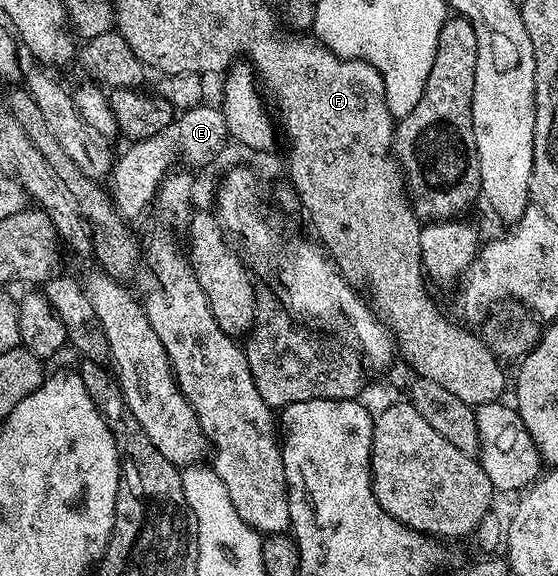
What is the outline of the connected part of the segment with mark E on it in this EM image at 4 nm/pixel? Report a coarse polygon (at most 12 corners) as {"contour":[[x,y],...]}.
{"contour":[[198,104],[116,159],[112,199],[134,220],[177,157],[207,166],[229,144],[220,107]]}

